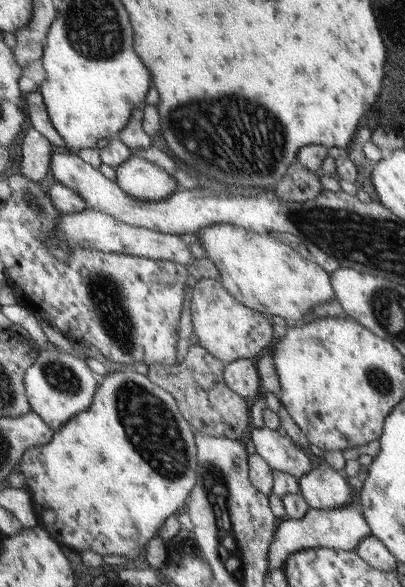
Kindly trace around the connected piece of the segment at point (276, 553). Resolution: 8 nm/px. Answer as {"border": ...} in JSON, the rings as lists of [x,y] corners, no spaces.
{"border":[[[356,499],[337,508],[307,509],[303,518],[279,521],[270,544],[269,569],[283,569],[287,557],[297,551],[323,547],[355,551],[361,540],[369,534],[368,522]]]}

